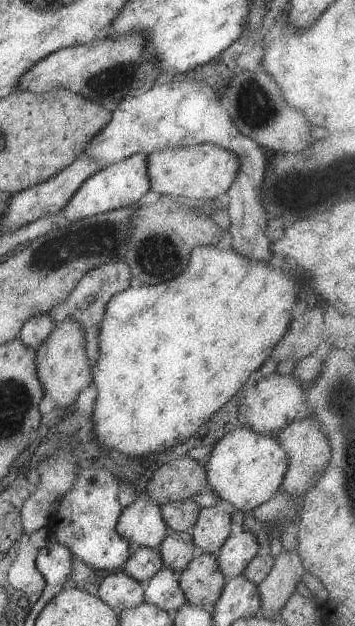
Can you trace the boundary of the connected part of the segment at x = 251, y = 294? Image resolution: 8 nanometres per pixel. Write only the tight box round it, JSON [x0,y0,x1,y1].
[90,243,299,455]

